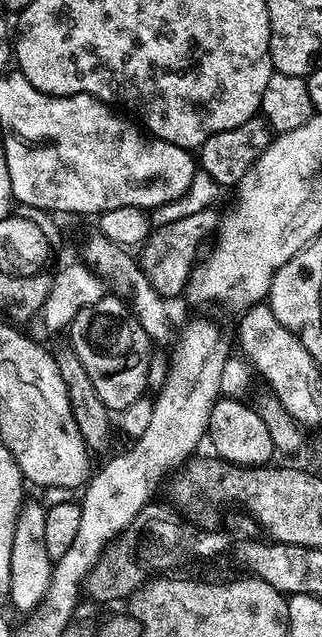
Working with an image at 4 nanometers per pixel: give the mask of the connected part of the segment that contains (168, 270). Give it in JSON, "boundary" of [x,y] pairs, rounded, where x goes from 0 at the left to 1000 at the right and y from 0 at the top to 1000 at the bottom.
{"boundary":[[[655,323],[634,330],[609,330],[609,336],[593,336],[553,349],[534,349],[506,358],[481,359],[438,385],[435,413],[444,427],[453,429],[460,443],[509,468],[553,465],[565,457],[581,457],[590,429],[609,419],[609,392],[618,391],[621,380],[655,375],[683,358],[683,334],[674,325]]]}

